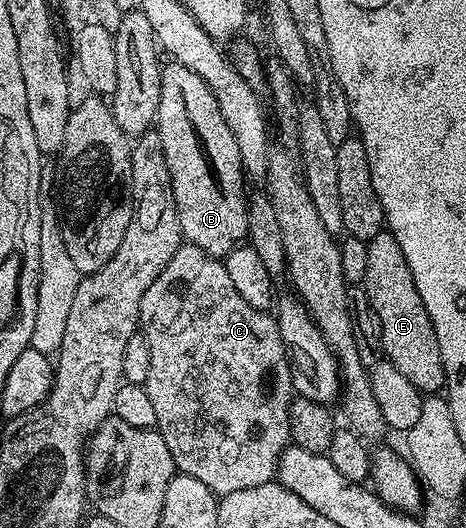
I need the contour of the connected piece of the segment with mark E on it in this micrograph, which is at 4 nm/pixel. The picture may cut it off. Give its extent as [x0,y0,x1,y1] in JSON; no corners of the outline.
[361,228,447,395]

